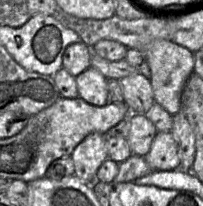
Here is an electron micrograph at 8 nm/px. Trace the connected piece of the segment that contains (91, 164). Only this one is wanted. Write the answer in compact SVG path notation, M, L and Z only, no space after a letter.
M92 133L82 140L70 155L74 176L85 183L93 183L101 164L108 159L106 134Z

